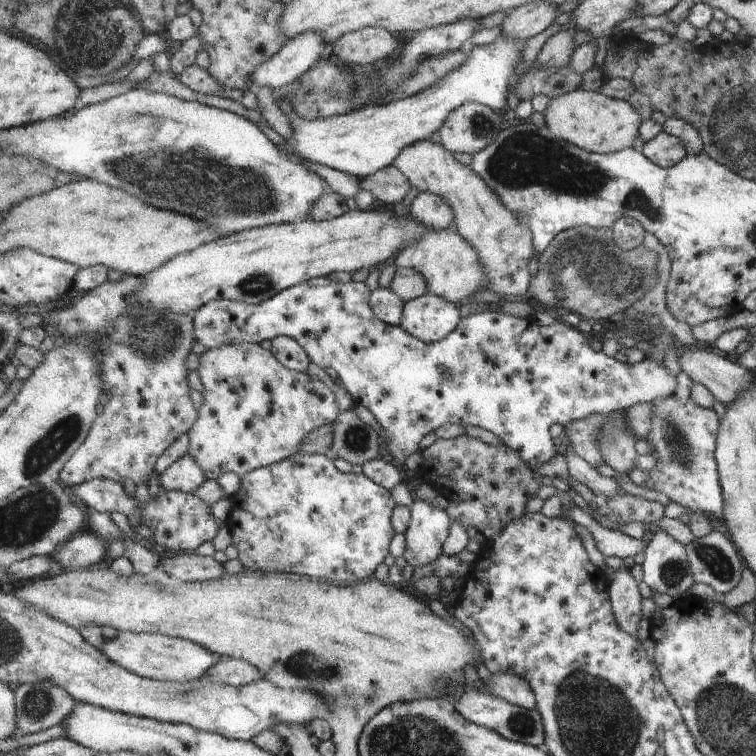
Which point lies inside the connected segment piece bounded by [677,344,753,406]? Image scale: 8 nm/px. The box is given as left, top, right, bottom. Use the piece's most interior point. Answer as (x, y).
(724, 379)

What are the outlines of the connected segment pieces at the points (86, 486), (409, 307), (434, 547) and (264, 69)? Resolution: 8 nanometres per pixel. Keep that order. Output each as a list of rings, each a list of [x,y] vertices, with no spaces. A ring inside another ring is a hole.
[[[95,479],[72,486],[73,492],[87,505],[87,509],[95,509],[103,514],[121,512],[126,517],[135,514],[139,508],[134,494],[130,496],[121,483],[111,479]]]
[[[431,293],[406,302],[401,328],[409,334],[434,343],[447,338],[460,325],[459,305]]]
[[[414,498],[410,506],[412,517],[405,534],[406,550],[403,558],[415,567],[427,566],[444,554],[444,544],[450,535],[451,520],[445,509]]]
[[[305,32],[289,39],[269,62],[253,72],[253,91],[258,88],[271,88],[275,93],[287,84],[302,79],[329,53],[329,49],[329,42],[325,42],[317,32]]]

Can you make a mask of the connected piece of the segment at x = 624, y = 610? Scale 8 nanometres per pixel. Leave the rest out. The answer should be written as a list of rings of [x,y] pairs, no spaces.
[[[629,568],[615,570],[608,586],[617,626],[629,636],[637,634],[637,622],[639,622],[639,602],[642,596],[639,596],[637,586],[639,584],[629,574]]]

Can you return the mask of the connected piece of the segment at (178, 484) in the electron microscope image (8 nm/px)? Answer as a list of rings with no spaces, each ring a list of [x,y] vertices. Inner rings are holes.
[[[189,454],[178,458],[159,476],[160,486],[165,491],[183,491],[194,495],[205,481],[204,470],[201,470],[201,465]]]

